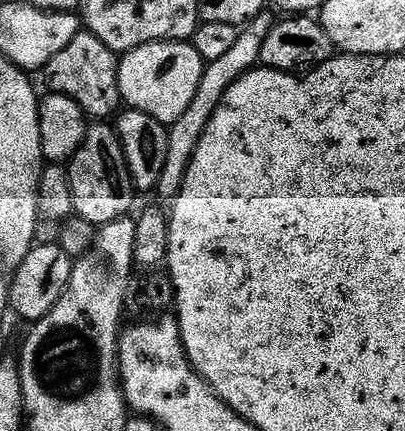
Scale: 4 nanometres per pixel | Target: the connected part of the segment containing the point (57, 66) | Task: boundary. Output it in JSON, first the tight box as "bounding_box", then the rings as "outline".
{"bounding_box":[44,29,119,120],"outline":[[[79,29],[76,36],[72,36],[68,44],[56,52],[44,67],[47,91],[63,94],[76,104],[91,119],[106,120],[115,113],[114,105],[119,105],[118,97],[118,60],[119,55],[109,50],[105,44],[89,30]]]}

